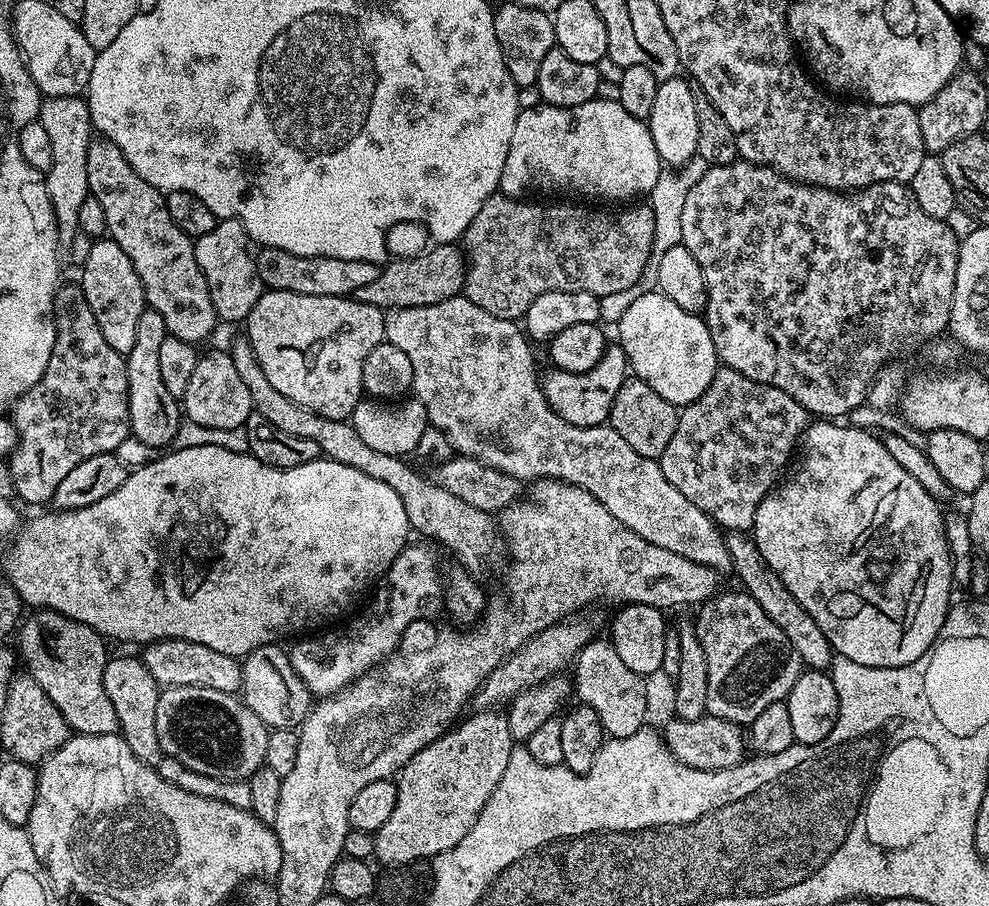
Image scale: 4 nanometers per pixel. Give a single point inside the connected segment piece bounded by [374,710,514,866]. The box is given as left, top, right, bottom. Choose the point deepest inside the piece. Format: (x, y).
(441, 791)

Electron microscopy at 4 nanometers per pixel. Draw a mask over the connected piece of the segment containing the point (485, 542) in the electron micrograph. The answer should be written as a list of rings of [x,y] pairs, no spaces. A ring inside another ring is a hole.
[[[247,339],[234,341],[232,348],[230,347],[230,355],[242,383],[246,390],[250,390],[254,411],[262,414],[262,418],[266,418],[270,426],[278,426],[278,430],[283,430],[285,434],[295,434],[297,438],[307,438],[309,442],[315,442],[327,459],[342,462],[342,466],[354,466],[354,470],[362,470],[362,474],[370,474],[370,478],[386,482],[386,486],[390,486],[390,490],[394,490],[394,494],[402,498],[409,529],[413,533],[421,532],[422,535],[429,536],[424,537],[429,541],[437,540],[432,541],[437,545],[445,544],[456,555],[453,556],[455,561],[471,576],[484,578],[487,572],[496,572],[500,567],[501,571],[505,567],[509,550],[493,513],[478,510],[478,506],[468,505],[463,498],[450,494],[450,490],[442,490],[442,486],[438,486],[427,475],[422,476],[415,472],[405,457],[381,454],[380,451],[373,450],[348,420],[335,420],[322,414],[314,414],[314,410],[306,410],[298,406],[298,402],[290,402],[286,394],[278,394],[278,390],[270,386],[266,374],[262,374],[262,366],[258,366],[258,358]]]

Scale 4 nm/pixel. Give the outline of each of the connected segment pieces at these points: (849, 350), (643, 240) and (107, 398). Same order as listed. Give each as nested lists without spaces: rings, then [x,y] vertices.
[[[737,159],[734,164],[726,166],[710,166],[702,178],[693,186],[688,194],[686,194],[682,211],[682,240],[681,243],[686,246],[686,250],[690,250],[690,254],[694,254],[694,258],[698,261],[698,266],[702,266],[702,278],[706,278],[706,306],[702,313],[702,319],[708,325],[710,330],[710,338],[714,342],[714,350],[716,351],[716,359],[723,367],[730,370],[738,370],[738,374],[746,374],[746,378],[750,378],[754,382],[762,382],[766,386],[774,386],[778,390],[786,390],[786,394],[790,394],[790,398],[794,398],[794,402],[801,404],[806,411],[816,418],[844,418],[855,407],[860,406],[868,400],[868,391],[872,389],[872,383],[877,374],[884,367],[893,362],[899,361],[899,356],[904,356],[907,352],[912,352],[915,348],[923,346],[927,340],[935,341],[941,331],[947,329],[950,322],[950,306],[954,298],[954,278],[958,270],[958,250],[960,249],[960,240],[950,230],[947,220],[939,220],[938,218],[930,218],[930,214],[926,214],[926,210],[922,210],[922,206],[918,206],[918,202],[914,198],[911,187],[907,183],[891,180],[885,184],[871,184],[869,188],[859,190],[837,190],[834,188],[816,188],[812,184],[798,184],[794,180],[783,176],[781,172],[776,172],[772,168],[763,168],[760,164],[750,164],[747,160]]]
[[[497,190],[482,202],[482,210],[474,214],[463,234],[466,267],[462,295],[474,302],[474,306],[482,306],[486,314],[519,321],[526,310],[530,310],[530,302],[534,302],[538,294],[589,292],[601,297],[618,290],[629,290],[643,276],[646,258],[650,257],[655,244],[654,214],[647,203],[621,207],[624,208],[621,212],[591,212],[588,208],[579,208],[576,202],[532,203],[536,202],[506,196]]]
[[[61,283],[54,298],[56,315],[56,337],[50,362],[39,380],[22,398],[18,398],[10,409],[12,425],[16,427],[16,448],[8,465],[14,474],[16,495],[28,504],[47,505],[54,490],[61,485],[62,478],[70,470],[95,455],[104,452],[115,453],[120,442],[127,440],[132,431],[130,426],[130,402],[128,401],[128,365],[125,357],[102,338],[98,322],[94,319],[94,310],[86,302],[86,294],[79,283]]]

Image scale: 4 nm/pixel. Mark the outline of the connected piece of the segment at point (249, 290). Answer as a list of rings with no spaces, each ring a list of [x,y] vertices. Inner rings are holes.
[[[217,219],[214,230],[210,230],[210,234],[195,237],[194,243],[198,266],[206,278],[217,321],[229,320],[232,324],[238,323],[239,320],[240,323],[247,321],[250,310],[266,290],[258,274],[256,241],[250,238],[250,234],[246,234],[242,222]]]

